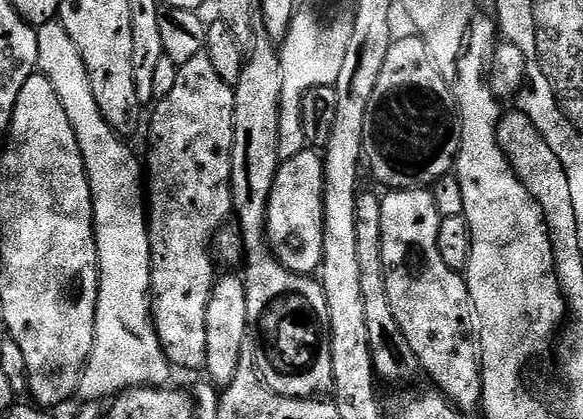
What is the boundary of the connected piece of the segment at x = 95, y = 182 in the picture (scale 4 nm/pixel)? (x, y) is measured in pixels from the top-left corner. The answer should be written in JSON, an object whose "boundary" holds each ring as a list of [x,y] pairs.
{"boundary":[[[59,22],[43,24],[37,28],[39,42],[39,58],[37,72],[55,86],[55,94],[59,94],[59,102],[63,102],[63,111],[67,113],[67,122],[71,122],[71,130],[75,130],[75,142],[79,142],[79,154],[83,158],[83,166],[87,174],[87,182],[93,199],[93,237],[97,243],[97,313],[95,314],[95,334],[93,349],[85,369],[81,371],[81,380],[77,384],[76,395],[82,401],[98,400],[103,396],[116,397],[127,388],[151,388],[165,386],[170,383],[171,365],[165,357],[165,351],[153,328],[151,315],[151,258],[149,252],[149,226],[147,223],[147,196],[143,191],[143,164],[128,148],[126,141],[118,136],[115,129],[103,118],[99,110],[99,102],[95,102],[95,94],[91,94],[91,78],[87,74],[87,66],[83,66],[83,58],[79,58],[79,50],[75,42],[71,42],[71,34],[63,30]]]}

